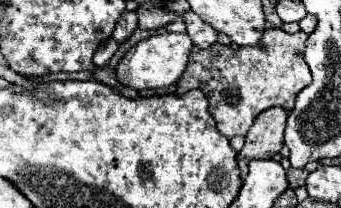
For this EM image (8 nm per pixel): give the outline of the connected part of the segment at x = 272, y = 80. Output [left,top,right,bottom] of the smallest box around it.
[176,28,310,138]

